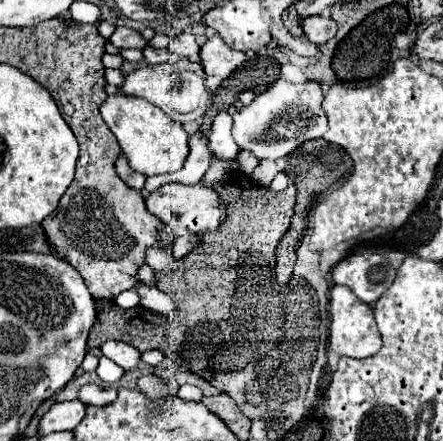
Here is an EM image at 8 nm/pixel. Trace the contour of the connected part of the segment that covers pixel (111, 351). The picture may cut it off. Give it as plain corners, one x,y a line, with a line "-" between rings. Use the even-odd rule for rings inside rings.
105,341
101,345
101,351
103,351
105,357
109,357
111,361
115,361
125,371
133,369
139,363
139,359
141,359
141,353
135,347
123,343
123,341

